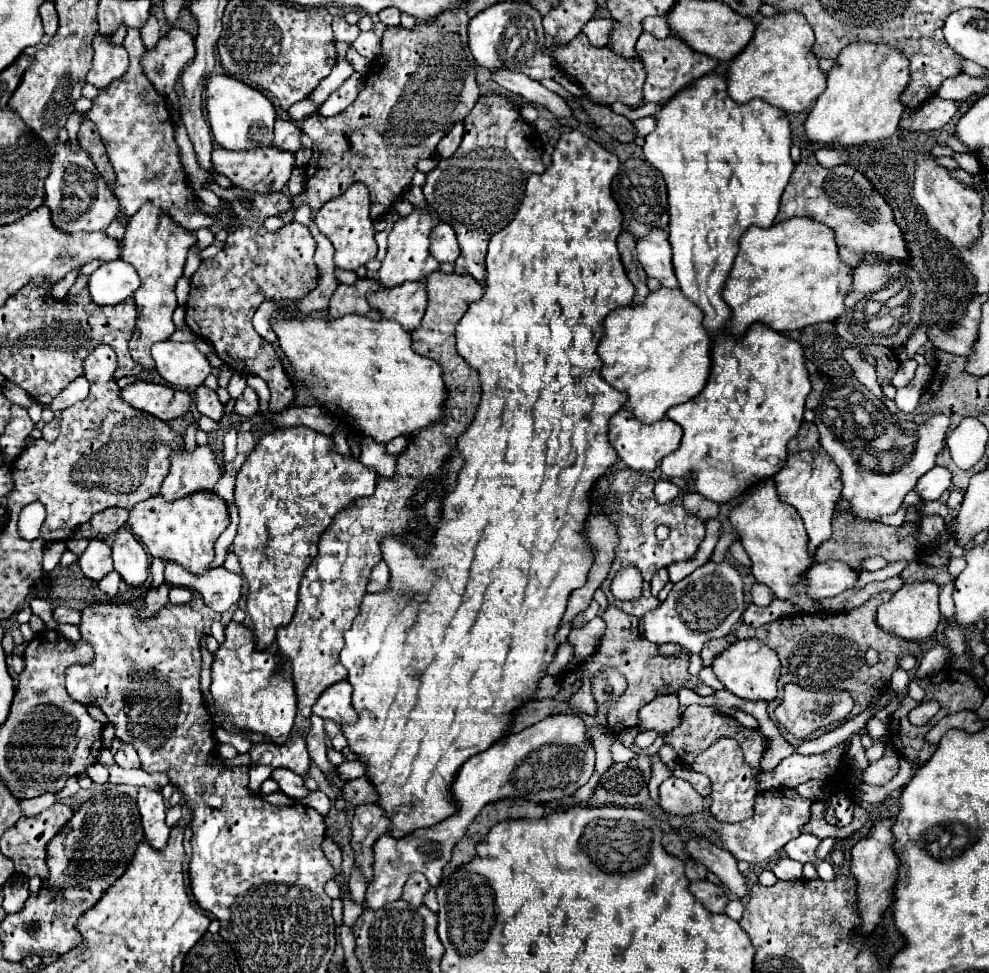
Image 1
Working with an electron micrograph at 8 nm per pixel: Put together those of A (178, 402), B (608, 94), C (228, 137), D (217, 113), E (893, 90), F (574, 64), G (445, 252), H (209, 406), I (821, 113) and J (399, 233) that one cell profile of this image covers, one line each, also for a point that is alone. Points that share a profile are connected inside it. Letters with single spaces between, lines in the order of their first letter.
A
B F
C D
E I
G
H
J

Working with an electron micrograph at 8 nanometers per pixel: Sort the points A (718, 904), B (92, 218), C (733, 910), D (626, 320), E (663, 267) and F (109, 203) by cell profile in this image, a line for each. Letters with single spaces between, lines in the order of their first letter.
A
B F
C
D
E

